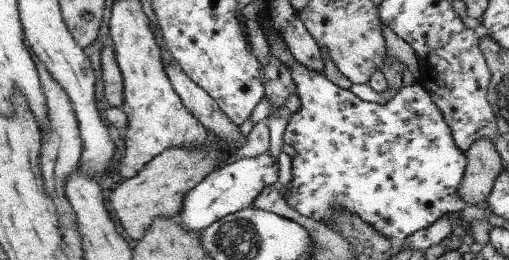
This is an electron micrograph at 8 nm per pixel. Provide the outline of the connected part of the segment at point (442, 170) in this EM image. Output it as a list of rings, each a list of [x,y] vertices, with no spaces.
[[[261,29],[270,53],[290,69],[296,94],[301,100],[299,109],[290,114],[282,137],[284,143],[295,149],[295,156],[291,157],[291,182],[288,187],[277,185],[295,211],[331,226],[335,211],[345,209],[359,215],[368,225],[377,229],[377,233],[396,243],[431,227],[437,219],[448,213],[459,212],[466,207],[466,203],[457,195],[466,169],[466,153],[454,143],[449,125],[423,87],[413,84],[402,87],[389,101],[365,102],[350,89],[341,89],[331,83],[324,73],[317,73],[299,63],[275,31],[265,33],[265,29]]]

